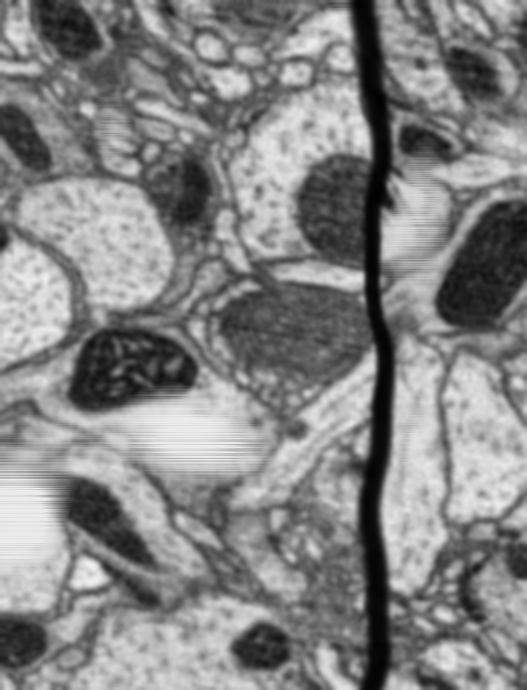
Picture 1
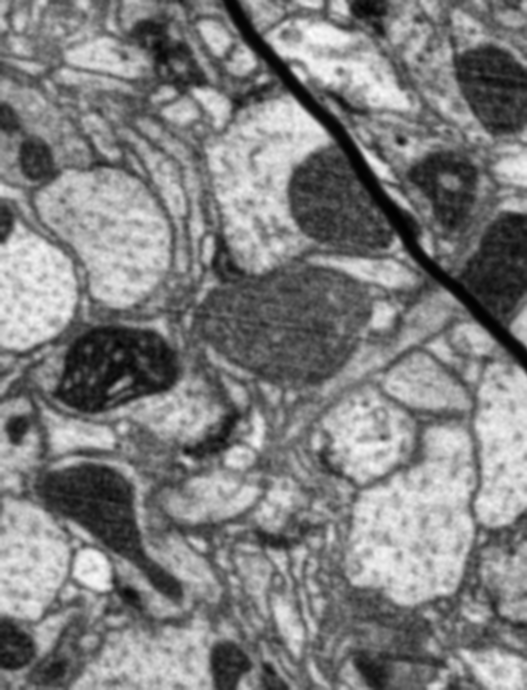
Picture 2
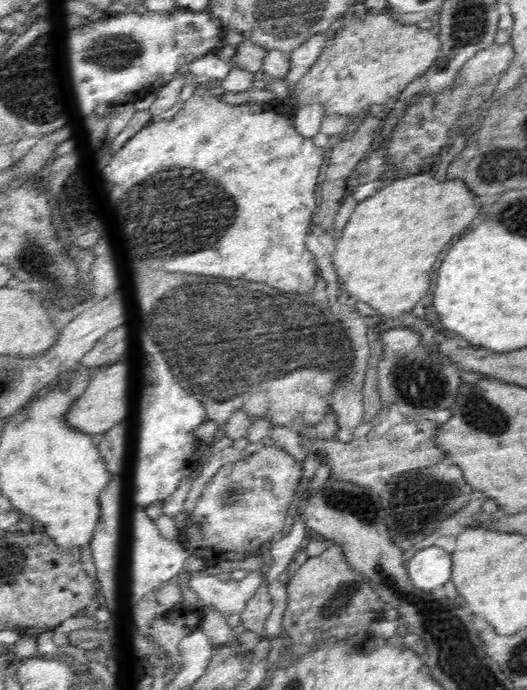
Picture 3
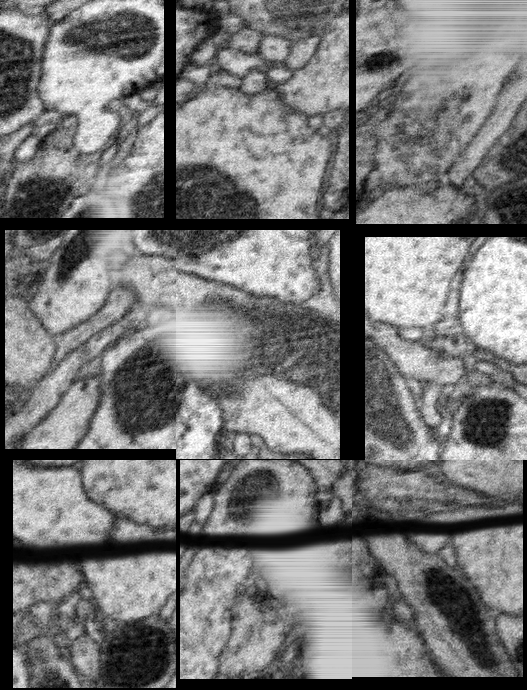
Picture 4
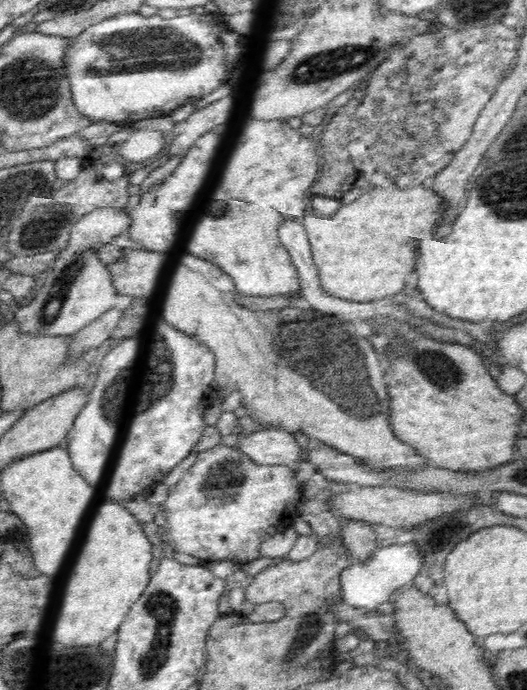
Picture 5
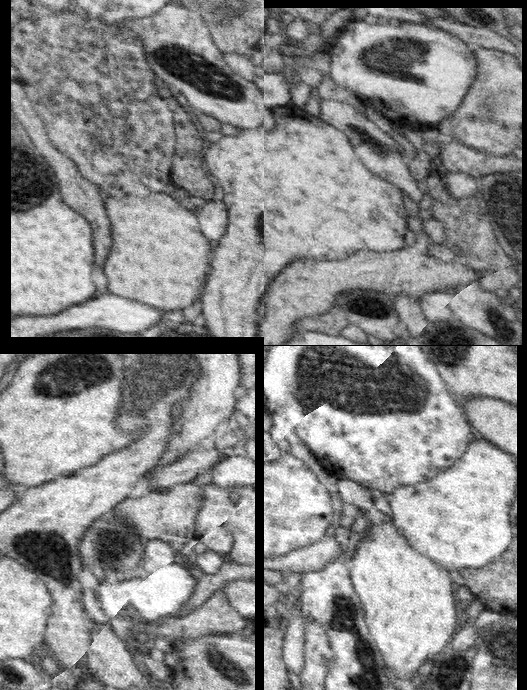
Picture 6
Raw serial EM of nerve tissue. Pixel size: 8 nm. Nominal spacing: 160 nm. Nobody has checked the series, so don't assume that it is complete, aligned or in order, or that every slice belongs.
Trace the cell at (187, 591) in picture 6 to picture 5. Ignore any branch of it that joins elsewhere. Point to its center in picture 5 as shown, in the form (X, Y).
(364, 585)

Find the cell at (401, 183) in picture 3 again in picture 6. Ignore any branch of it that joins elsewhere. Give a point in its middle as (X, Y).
(160, 259)

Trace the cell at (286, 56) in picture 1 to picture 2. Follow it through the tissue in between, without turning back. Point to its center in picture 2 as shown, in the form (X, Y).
(347, 62)

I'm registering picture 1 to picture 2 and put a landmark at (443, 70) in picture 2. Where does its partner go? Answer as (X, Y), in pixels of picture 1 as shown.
(429, 60)

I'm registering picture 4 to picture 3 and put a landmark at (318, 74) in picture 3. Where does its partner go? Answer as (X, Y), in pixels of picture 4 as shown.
(325, 67)

